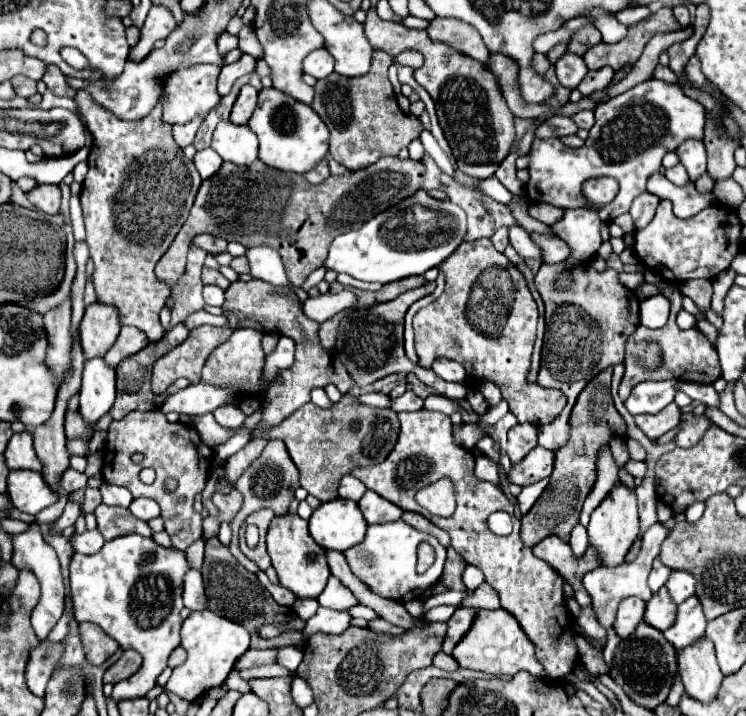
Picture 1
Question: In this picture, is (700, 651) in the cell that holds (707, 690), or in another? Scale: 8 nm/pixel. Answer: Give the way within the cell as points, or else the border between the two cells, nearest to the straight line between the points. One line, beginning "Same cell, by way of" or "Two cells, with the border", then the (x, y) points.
Same cell, by way of (709, 671)

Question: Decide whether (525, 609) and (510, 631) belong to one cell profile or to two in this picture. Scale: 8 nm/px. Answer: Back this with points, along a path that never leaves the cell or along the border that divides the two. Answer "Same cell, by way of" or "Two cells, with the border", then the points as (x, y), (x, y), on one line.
Two cells, with the border (501, 606), (507, 612), (513, 613), (514, 617), (517, 617), (522, 629), (525, 629), (526, 635), (534, 644), (536, 659), (545, 669), (547, 679)

